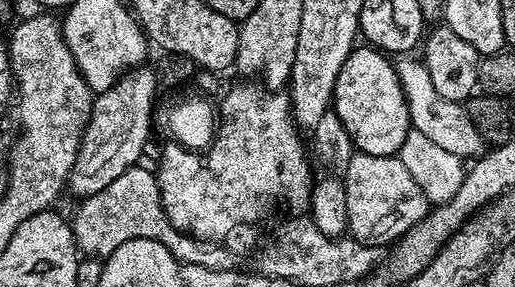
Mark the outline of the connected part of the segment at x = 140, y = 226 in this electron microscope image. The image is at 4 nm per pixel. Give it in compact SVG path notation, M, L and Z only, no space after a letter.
M144 164L130 167L118 180L110 180L102 192L94 192L80 202L76 218L71 219L72 234L76 237L76 245L85 255L106 259L112 255L114 248L126 244L126 240L158 240L180 262L198 264L211 270L234 270L238 262L227 245L219 242L207 242L195 238L193 234L184 234L174 226L164 211L160 185L156 182L155 173L147 170Z

